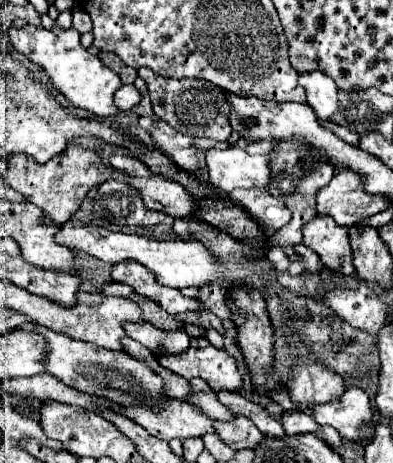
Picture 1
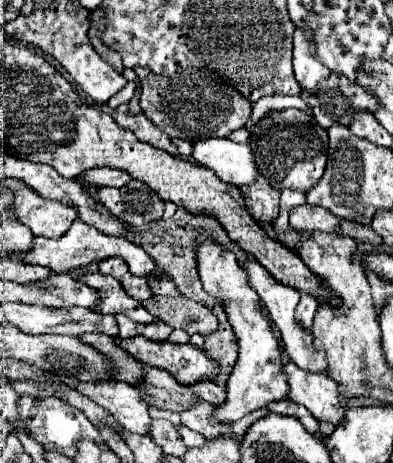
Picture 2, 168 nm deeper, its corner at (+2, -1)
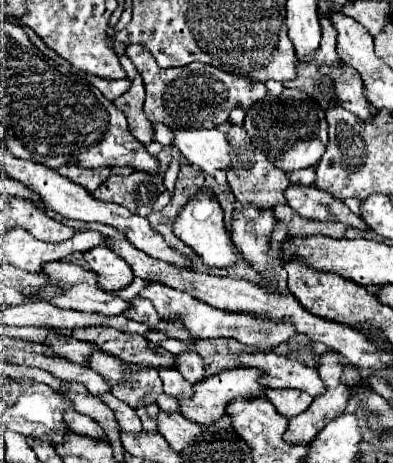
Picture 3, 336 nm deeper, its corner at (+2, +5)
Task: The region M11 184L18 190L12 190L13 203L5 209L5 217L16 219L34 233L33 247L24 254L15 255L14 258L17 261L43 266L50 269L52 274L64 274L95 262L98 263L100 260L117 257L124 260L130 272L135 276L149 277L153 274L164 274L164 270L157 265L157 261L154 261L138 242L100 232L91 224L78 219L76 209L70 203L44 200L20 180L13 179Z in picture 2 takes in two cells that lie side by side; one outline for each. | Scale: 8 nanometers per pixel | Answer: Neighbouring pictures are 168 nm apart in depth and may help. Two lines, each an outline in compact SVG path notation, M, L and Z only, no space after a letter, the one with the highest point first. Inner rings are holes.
M13 179L11 184L18 190L12 190L13 203L5 209L5 217L27 226L34 236L59 239L78 219L76 209L70 203L44 200L20 180Z
M76 219L69 230L66 231L66 234L59 239L34 236L33 247L30 247L30 250L24 254L14 256L17 261L48 268L52 274L70 273L71 270L86 267L112 257L124 260L130 272L138 277L164 274L164 270L157 265L157 261L154 261L153 257L149 256L149 253L138 242L133 242L125 237L108 236L80 219Z

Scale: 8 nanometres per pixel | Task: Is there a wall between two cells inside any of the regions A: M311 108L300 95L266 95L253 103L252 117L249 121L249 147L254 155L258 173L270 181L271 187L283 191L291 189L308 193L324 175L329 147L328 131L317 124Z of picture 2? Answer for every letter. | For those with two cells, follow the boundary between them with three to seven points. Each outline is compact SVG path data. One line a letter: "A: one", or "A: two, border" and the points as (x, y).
A: two, border (309, 112), (292, 106), (271, 110), (250, 124)

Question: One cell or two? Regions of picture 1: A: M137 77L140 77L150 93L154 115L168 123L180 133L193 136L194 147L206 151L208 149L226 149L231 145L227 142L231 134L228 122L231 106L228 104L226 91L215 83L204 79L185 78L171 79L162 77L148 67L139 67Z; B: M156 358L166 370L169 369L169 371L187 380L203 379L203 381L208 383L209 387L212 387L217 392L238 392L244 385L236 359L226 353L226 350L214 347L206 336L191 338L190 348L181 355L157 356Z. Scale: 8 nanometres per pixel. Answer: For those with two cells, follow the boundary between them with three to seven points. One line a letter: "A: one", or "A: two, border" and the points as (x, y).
A: two, border (195, 137), (208, 136), (226, 142)
B: one

